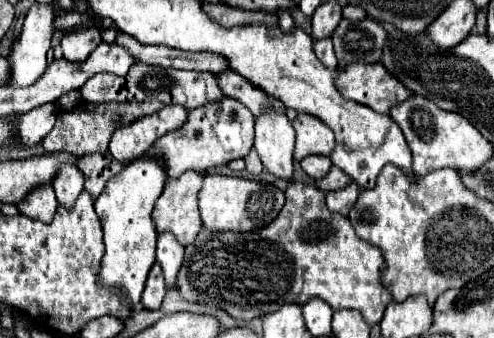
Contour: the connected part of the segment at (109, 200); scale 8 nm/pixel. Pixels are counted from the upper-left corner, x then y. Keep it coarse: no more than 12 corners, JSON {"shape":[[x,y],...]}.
{"shape":[[143,156],[95,198],[99,278],[141,300],[155,262],[163,158]]}

